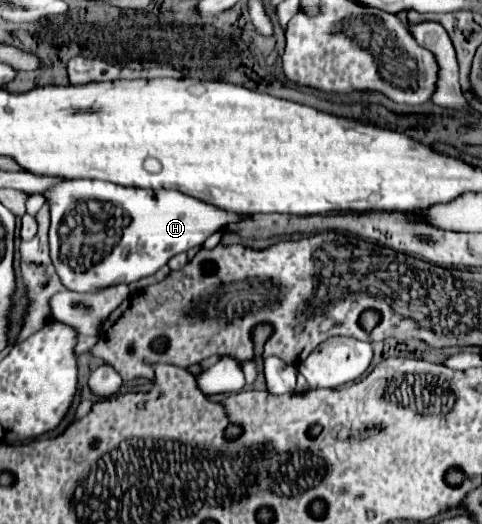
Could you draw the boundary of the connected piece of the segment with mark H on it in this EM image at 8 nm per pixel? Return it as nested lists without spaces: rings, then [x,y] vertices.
[[[74,179],[64,181],[44,193],[50,201],[50,257],[62,285],[76,293],[94,293],[120,283],[132,283],[142,277],[154,275],[170,257],[202,245],[214,231],[234,221],[242,215],[222,211],[194,197],[178,191],[148,191],[136,187],[112,185],[106,181]]]

